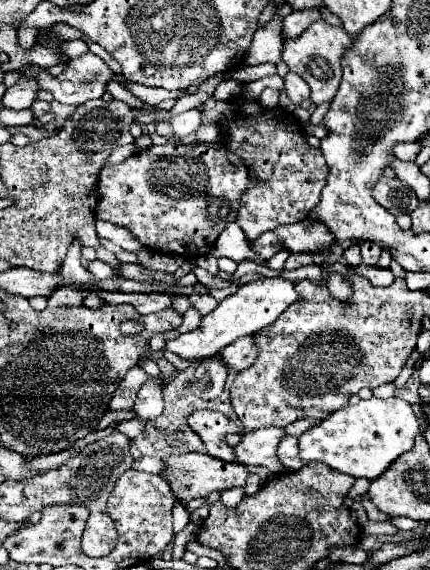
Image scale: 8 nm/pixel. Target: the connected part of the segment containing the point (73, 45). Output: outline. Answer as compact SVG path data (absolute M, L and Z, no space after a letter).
M69 40L62 43L62 50L70 59L74 59L89 51L89 48L82 40Z

